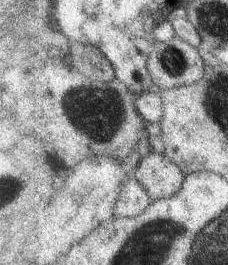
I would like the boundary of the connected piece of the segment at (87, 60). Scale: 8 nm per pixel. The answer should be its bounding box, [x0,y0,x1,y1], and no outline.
[72,43,117,83]

